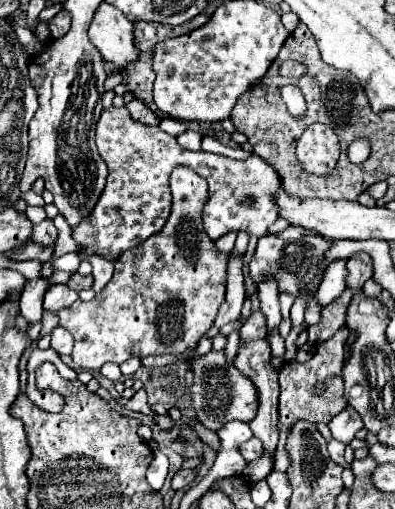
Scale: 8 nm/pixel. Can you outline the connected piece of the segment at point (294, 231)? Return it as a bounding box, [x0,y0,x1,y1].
[249,227,331,325]

